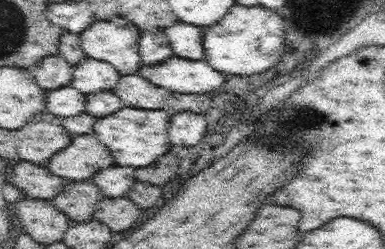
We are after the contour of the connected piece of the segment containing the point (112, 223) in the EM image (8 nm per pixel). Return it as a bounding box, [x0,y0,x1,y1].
[95,197,141,233]

